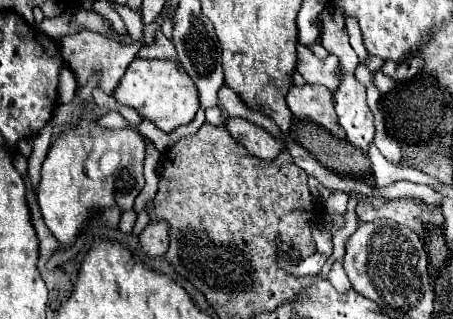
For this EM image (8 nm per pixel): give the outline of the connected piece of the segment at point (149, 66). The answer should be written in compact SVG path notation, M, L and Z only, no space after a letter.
M134 59L112 97L120 105L136 109L142 121L154 123L164 133L188 125L200 107L196 85L188 73L170 59Z

